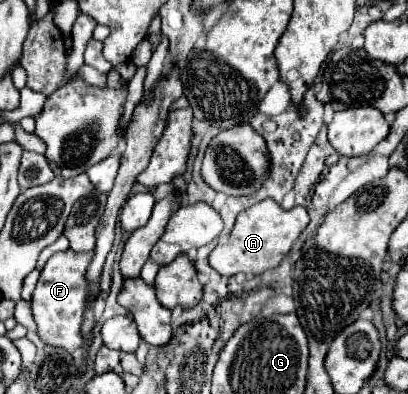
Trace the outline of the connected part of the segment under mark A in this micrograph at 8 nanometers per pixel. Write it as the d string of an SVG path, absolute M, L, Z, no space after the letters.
M263 200L243 210L237 216L235 226L229 234L229 242L215 246L215 250L209 254L209 264L221 276L235 276L239 272L263 274L265 270L275 268L285 258L291 244L297 240L297 236L305 230L307 224L309 224L309 214L303 206L295 206L293 210L283 210L277 202Z

